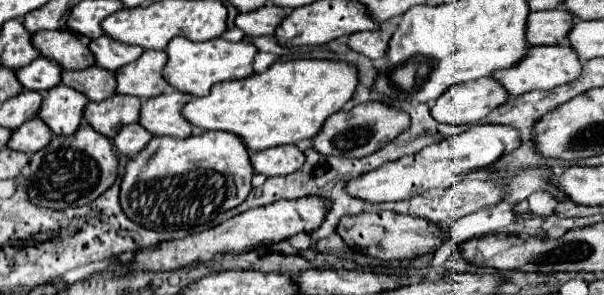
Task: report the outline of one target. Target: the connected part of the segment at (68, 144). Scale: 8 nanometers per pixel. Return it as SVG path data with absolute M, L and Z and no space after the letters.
M79 125L79 129L69 137L53 137L51 143L33 153L29 161L29 201L37 207L67 209L93 203L107 187L117 179L117 153L111 141L93 131L89 125Z

